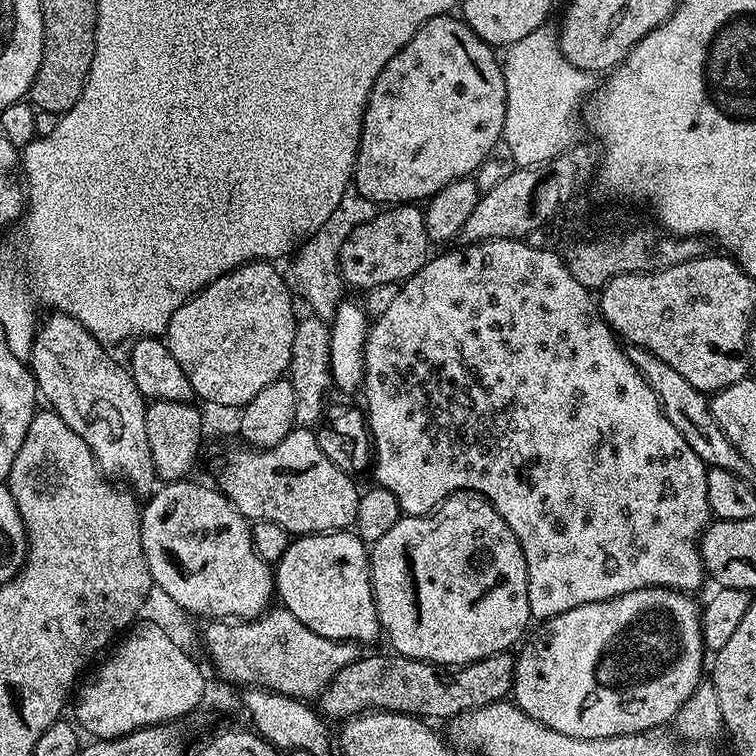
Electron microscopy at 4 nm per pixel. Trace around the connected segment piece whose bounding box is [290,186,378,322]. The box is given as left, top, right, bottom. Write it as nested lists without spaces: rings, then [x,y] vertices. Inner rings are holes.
[[[349,186],[346,194],[342,194],[342,202],[331,212],[330,218],[318,226],[315,234],[307,242],[301,244],[291,257],[292,276],[295,291],[309,304],[311,311],[329,322],[334,318],[341,300],[346,296],[346,285],[340,276],[340,251],[350,238],[350,234],[362,222],[370,222],[378,211],[378,206],[370,198],[366,198],[355,187]],[[296,279],[296,284],[295,280]],[[300,291],[300,292],[299,292]]]

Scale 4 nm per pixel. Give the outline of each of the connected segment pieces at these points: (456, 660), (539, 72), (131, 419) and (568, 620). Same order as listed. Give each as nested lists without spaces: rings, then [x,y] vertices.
[[[455,492],[427,516],[401,515],[400,520],[394,522],[394,527],[388,533],[382,534],[382,538],[378,538],[376,544],[371,545],[370,563],[374,602],[378,610],[380,626],[386,640],[388,636],[389,642],[392,643],[391,651],[397,656],[405,656],[411,660],[424,660],[427,664],[437,666],[463,666],[485,660],[499,652],[509,651],[513,647],[511,644],[519,645],[522,637],[529,631],[528,624],[530,625],[532,611],[528,605],[528,567],[526,558],[522,554],[522,546],[514,530],[506,526],[502,514],[498,514],[498,510],[481,492]]]
[[[545,26],[526,34],[526,38],[518,38],[518,42],[508,45],[502,56],[506,82],[506,118],[502,144],[503,147],[508,147],[508,152],[512,155],[512,164],[521,168],[535,168],[546,164],[573,146],[576,140],[576,120],[578,124],[582,105],[594,91],[593,73],[583,72],[578,66],[566,62],[566,58],[560,53],[557,33],[553,29],[551,32],[550,28]]]
[[[53,311],[48,317],[43,317],[42,323],[37,327],[36,337],[32,340],[32,354],[30,357],[30,367],[32,369],[32,377],[36,380],[37,393],[42,397],[51,411],[56,412],[62,418],[62,422],[66,422],[66,426],[70,426],[70,430],[74,430],[74,434],[78,434],[78,438],[82,438],[82,442],[86,442],[86,446],[90,446],[90,450],[94,454],[94,458],[98,462],[100,471],[105,476],[116,482],[123,482],[137,497],[144,498],[149,495],[157,487],[158,477],[156,467],[152,461],[150,454],[150,442],[146,438],[146,401],[142,393],[138,390],[138,386],[134,386],[134,378],[128,372],[127,367],[123,363],[120,364],[111,356],[109,349],[101,344],[90,334],[90,330],[86,330],[86,326],[82,326],[80,322],[74,318],[70,318],[66,314]]]
[[[643,588],[602,602],[586,602],[574,610],[566,610],[554,618],[543,621],[537,627],[540,629],[536,633],[533,631],[523,641],[522,647],[519,649],[521,652],[518,652],[516,659],[516,677],[512,683],[511,699],[522,711],[530,714],[530,718],[550,726],[550,730],[558,730],[558,734],[566,734],[574,738],[593,740],[594,738],[614,738],[615,736],[637,736],[640,732],[663,729],[665,727],[663,724],[667,720],[675,721],[679,717],[680,708],[686,702],[686,698],[690,698],[690,694],[694,694],[694,690],[706,676],[706,660],[704,664],[706,649],[700,629],[702,608],[692,599],[693,597],[689,593],[680,592],[677,588]]]

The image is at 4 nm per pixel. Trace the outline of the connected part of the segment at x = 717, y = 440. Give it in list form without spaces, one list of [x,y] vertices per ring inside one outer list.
[[[629,347],[627,354],[632,365],[650,386],[650,390],[654,390],[660,403],[660,409],[666,414],[666,418],[670,418],[674,430],[678,430],[678,434],[682,434],[682,438],[686,438],[690,450],[694,450],[694,454],[698,454],[698,458],[702,458],[705,466],[730,470],[730,474],[745,478],[753,475],[750,466],[742,458],[742,454],[738,454],[738,450],[734,450],[734,442],[730,442],[730,438],[726,438],[726,434],[722,434],[722,426],[718,426],[718,422],[714,422],[712,405],[705,393],[690,386],[690,382],[686,382],[686,378],[682,378],[682,374],[678,374],[678,370],[674,370],[674,366],[666,366],[666,362],[662,362],[662,358],[658,358],[656,354],[650,354],[650,350]]]

